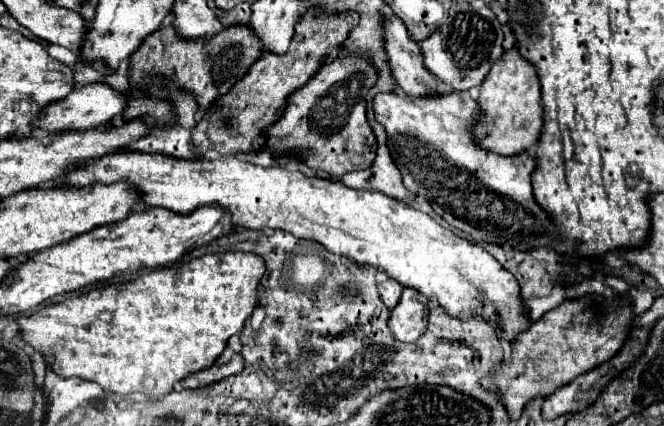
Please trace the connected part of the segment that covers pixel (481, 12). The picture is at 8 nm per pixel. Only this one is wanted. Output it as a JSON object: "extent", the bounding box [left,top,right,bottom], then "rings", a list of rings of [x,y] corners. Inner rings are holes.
{"extent":[406,4,504,90],"rings":[[[454,4],[448,12],[448,20],[438,26],[432,34],[430,26],[420,26],[418,22],[412,22],[406,18],[406,26],[416,40],[424,40],[420,44],[424,54],[426,68],[438,76],[444,84],[456,88],[456,90],[468,90],[472,86],[480,86],[486,78],[490,66],[494,60],[502,56],[502,42],[504,42],[504,30],[498,22],[496,14],[486,4]]]}

